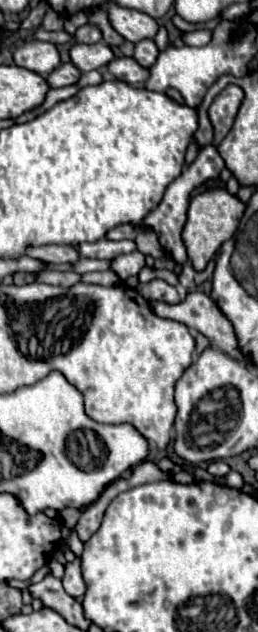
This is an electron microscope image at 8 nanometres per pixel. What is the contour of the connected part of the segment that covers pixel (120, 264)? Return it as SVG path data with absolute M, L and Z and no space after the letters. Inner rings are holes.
M140 251L128 253L128 255L120 255L116 259L112 259L112 271L120 277L120 279L128 279L132 275L138 275L138 271L144 267L144 255Z

